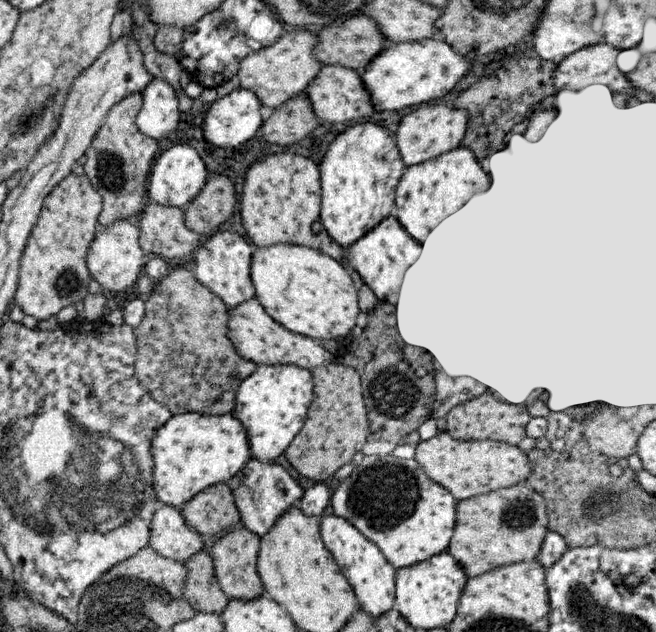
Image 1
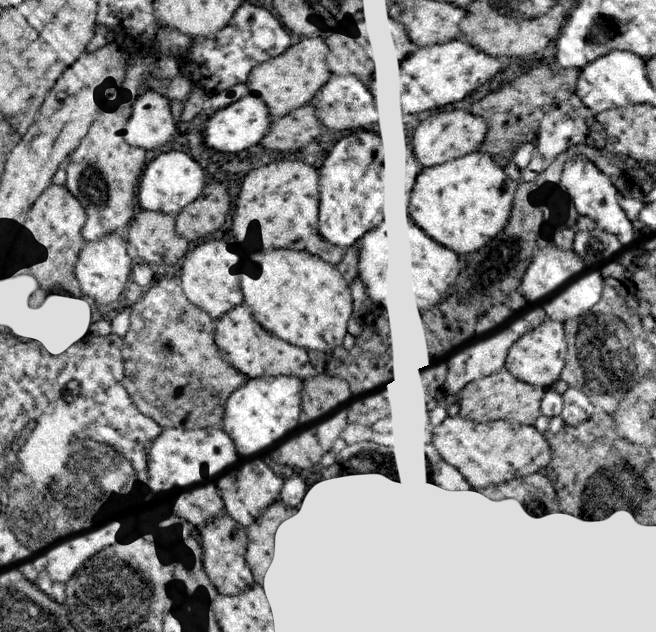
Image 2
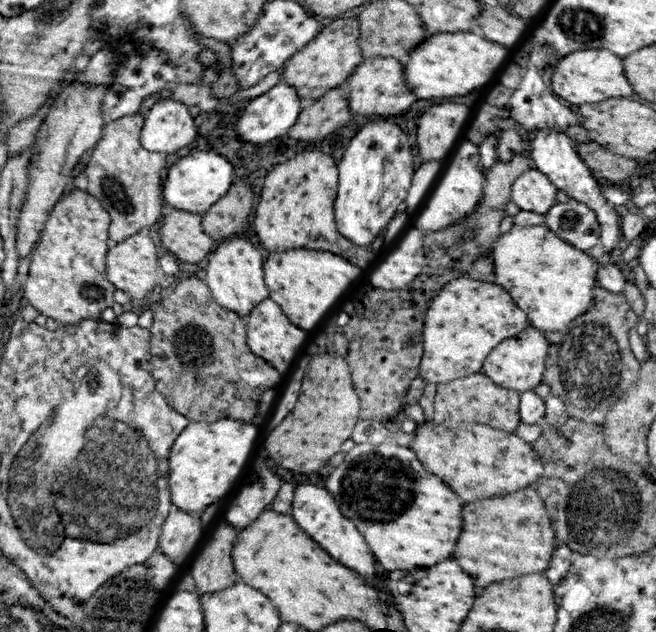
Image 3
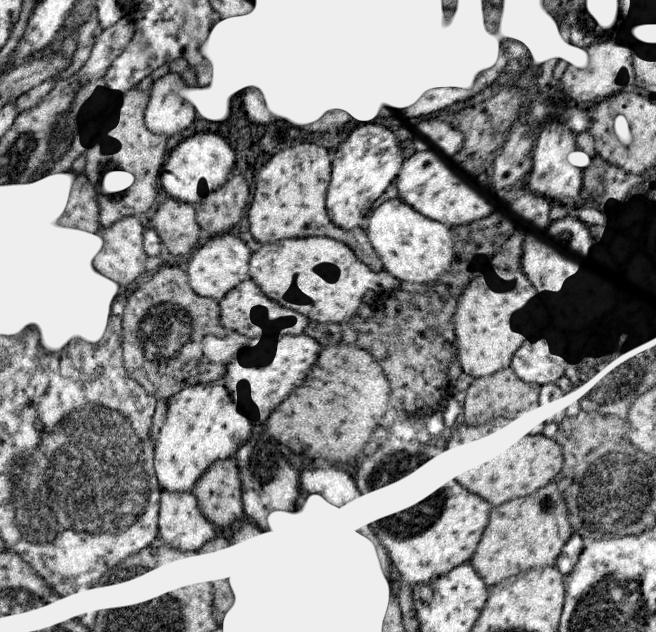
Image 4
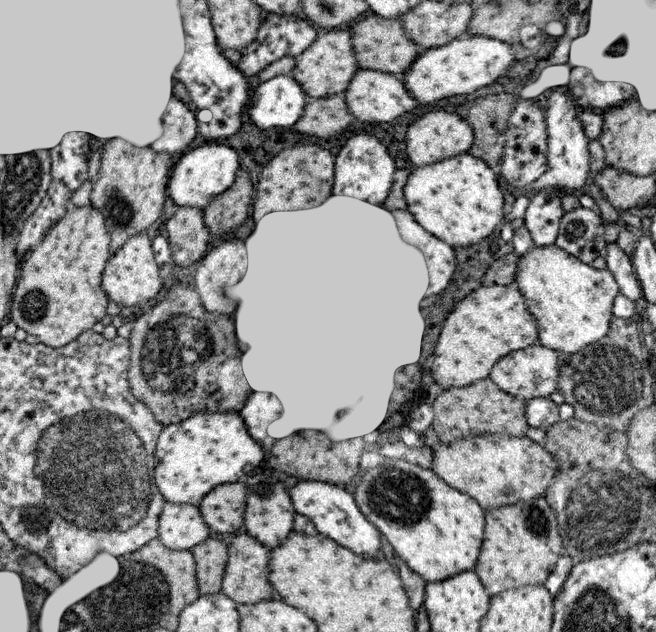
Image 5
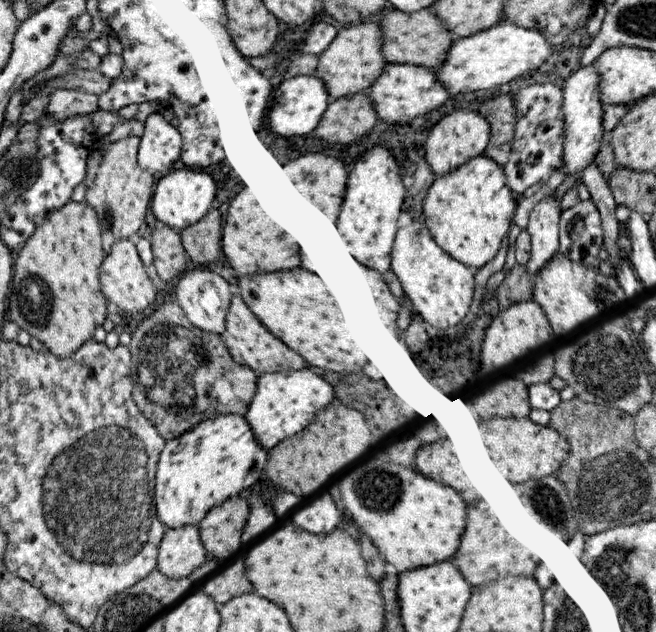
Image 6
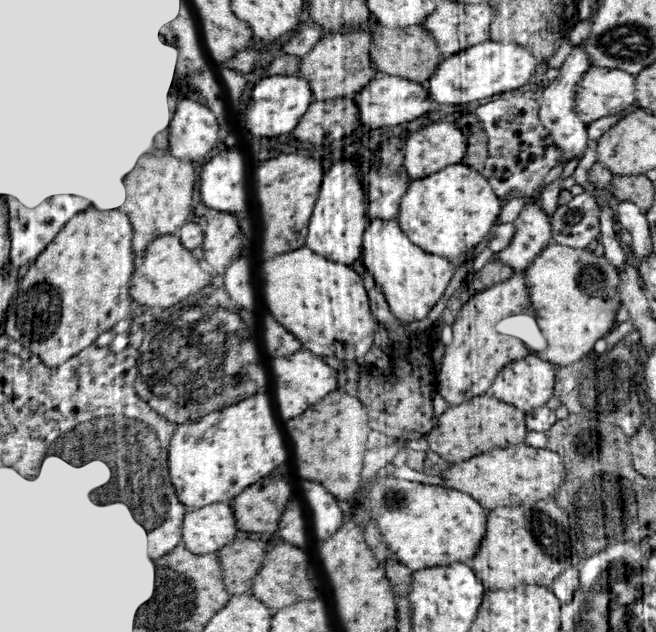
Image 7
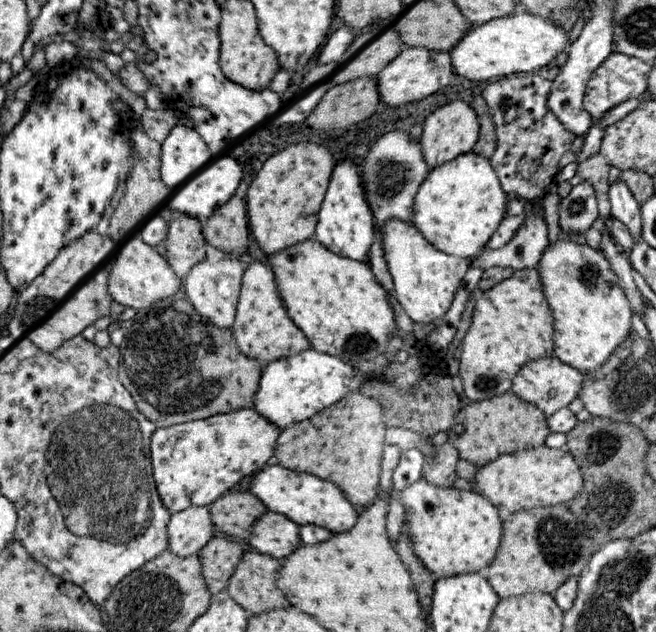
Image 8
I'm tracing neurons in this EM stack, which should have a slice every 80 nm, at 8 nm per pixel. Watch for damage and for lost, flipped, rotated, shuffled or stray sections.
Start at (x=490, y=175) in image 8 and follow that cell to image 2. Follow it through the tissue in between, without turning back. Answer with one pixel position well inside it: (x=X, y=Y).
(x=462, y=204)

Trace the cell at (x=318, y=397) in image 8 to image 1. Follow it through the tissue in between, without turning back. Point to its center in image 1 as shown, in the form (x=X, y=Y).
(x=272, y=405)

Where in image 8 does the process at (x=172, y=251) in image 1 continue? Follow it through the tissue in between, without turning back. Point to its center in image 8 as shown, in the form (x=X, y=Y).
(x=185, y=246)

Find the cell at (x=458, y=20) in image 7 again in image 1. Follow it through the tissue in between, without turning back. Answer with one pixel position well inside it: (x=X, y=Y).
(x=402, y=20)

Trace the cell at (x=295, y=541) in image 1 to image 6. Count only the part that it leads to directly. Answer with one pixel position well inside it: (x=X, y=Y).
(x=318, y=581)

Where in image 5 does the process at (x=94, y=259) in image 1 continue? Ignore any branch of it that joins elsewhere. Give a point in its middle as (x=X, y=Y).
(x=131, y=280)

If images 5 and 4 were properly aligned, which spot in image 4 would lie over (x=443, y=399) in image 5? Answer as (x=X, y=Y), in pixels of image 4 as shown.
(x=474, y=391)

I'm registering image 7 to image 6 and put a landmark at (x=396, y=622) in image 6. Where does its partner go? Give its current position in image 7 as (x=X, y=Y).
(x=402, y=620)

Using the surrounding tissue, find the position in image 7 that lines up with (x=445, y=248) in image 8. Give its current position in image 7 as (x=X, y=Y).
(x=438, y=251)

